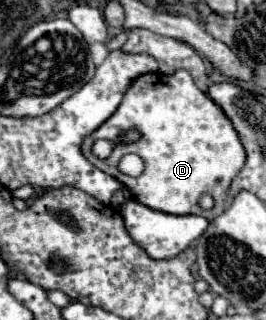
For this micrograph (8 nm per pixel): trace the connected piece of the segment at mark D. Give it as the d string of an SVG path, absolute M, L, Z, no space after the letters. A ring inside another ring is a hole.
M184 69L172 75L144 73L142 77L136 77L124 93L120 107L82 141L82 153L94 167L126 185L142 205L174 215L202 215L208 221L224 213L230 181L246 163L246 149L232 121L204 91L194 85L190 73ZM128 131L138 131L140 139L134 143L120 143L120 135ZM96 139L108 139L114 143L112 157L106 161L92 155L92 143ZM126 153L142 157L144 171L140 177L126 177L116 169L118 159ZM202 195L212 195L212 209L200 207Z

